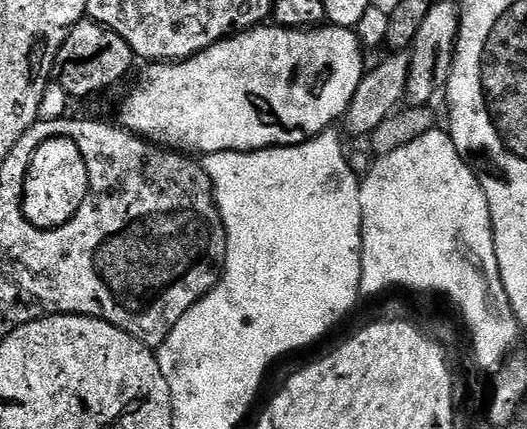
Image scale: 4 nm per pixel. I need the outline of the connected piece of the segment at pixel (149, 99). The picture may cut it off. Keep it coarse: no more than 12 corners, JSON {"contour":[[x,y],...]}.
{"contour":[[263,23],[150,63],[121,128],[186,155],[346,116],[354,29]]}

